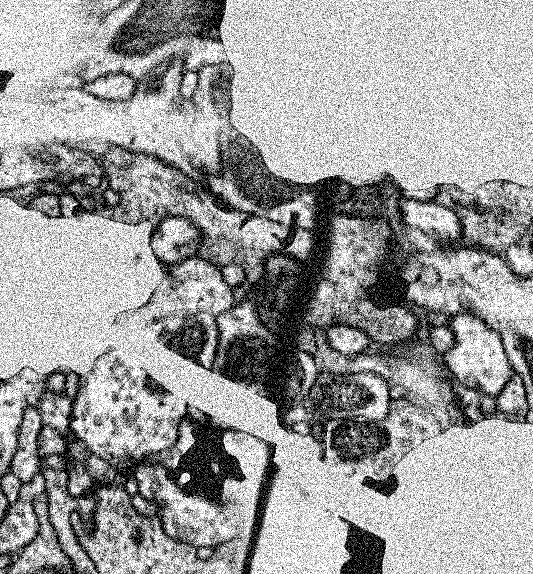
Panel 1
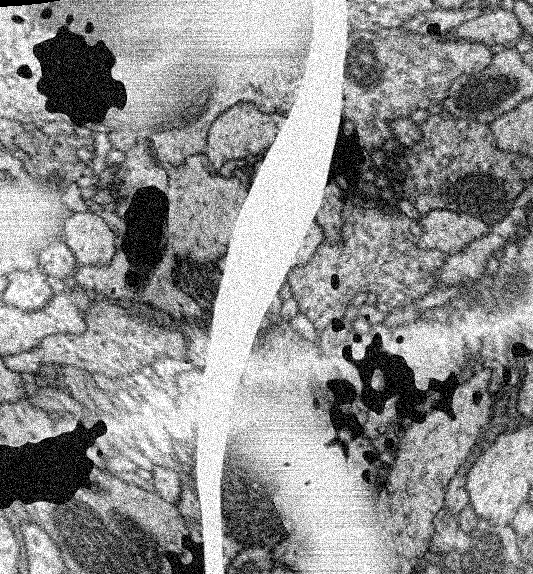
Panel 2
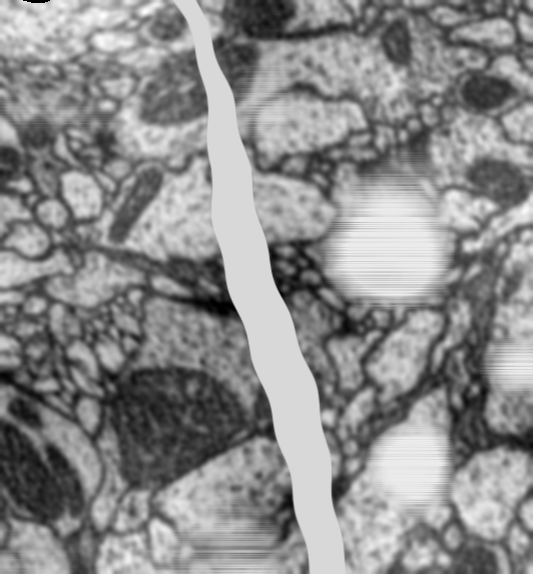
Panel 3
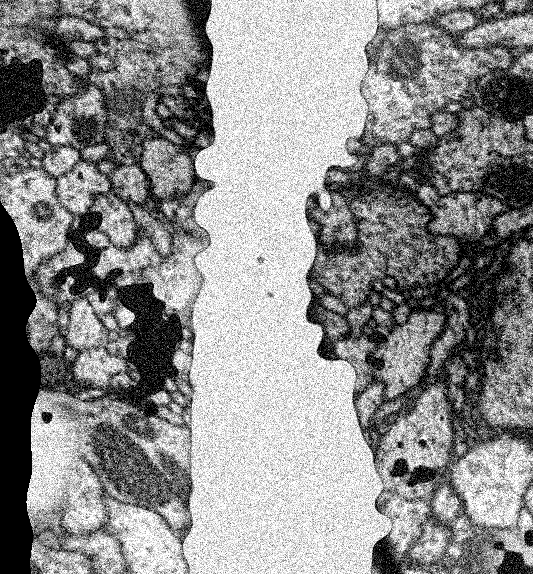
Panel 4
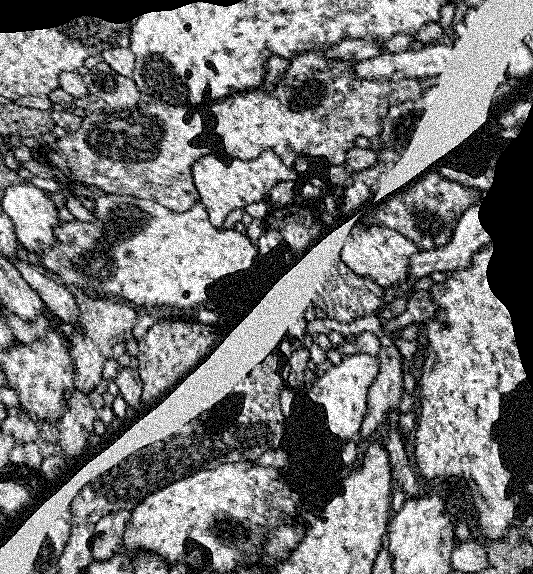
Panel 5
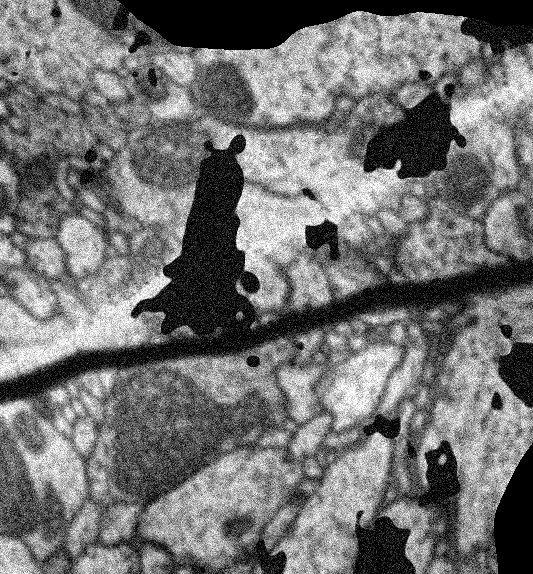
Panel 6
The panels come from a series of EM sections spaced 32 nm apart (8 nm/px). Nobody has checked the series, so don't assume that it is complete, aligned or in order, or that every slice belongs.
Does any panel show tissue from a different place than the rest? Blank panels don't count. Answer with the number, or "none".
1

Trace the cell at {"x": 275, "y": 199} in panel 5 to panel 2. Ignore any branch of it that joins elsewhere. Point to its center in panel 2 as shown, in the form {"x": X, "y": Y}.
{"x": 328, "y": 203}

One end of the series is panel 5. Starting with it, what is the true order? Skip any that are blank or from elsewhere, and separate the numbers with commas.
5, 6, 4, 3, 2

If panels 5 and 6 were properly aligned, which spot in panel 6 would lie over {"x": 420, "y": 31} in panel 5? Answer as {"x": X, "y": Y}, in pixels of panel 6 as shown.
{"x": 462, "y": 73}

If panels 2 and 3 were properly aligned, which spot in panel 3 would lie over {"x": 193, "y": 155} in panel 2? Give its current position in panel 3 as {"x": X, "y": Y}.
{"x": 194, "y": 153}

